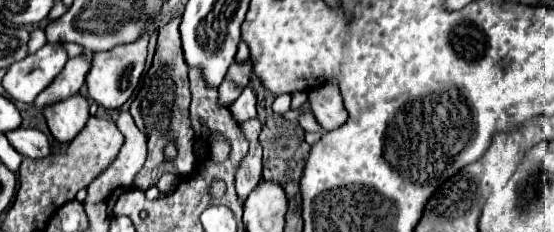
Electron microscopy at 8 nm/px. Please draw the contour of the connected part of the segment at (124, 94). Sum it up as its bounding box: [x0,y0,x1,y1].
[86,28,151,109]

